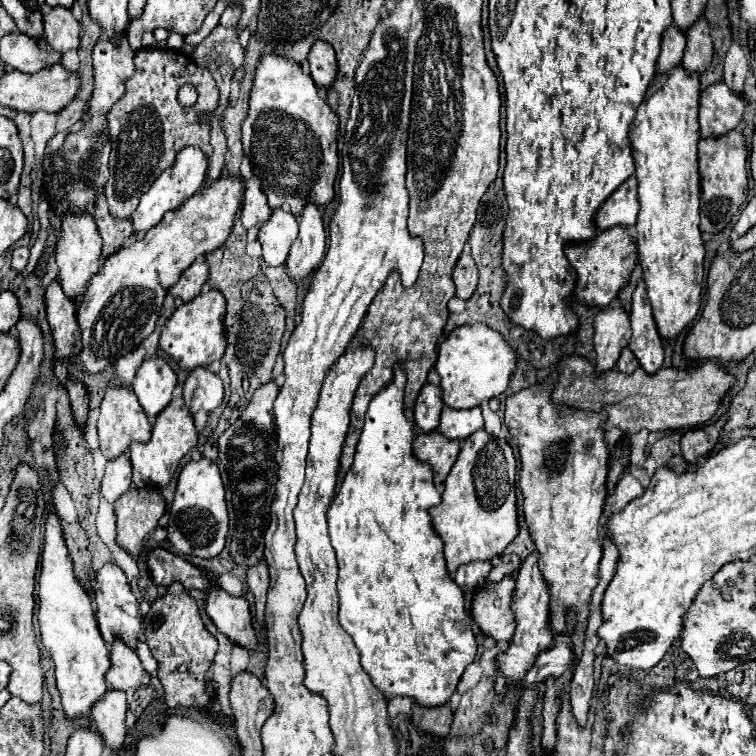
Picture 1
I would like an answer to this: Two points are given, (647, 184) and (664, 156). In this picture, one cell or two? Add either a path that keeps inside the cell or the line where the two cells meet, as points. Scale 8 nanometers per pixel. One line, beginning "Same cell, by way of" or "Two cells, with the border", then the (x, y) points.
Same cell, by way of (648, 183), (653, 166)

